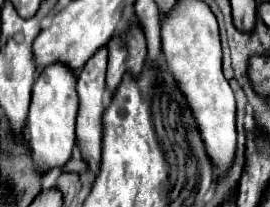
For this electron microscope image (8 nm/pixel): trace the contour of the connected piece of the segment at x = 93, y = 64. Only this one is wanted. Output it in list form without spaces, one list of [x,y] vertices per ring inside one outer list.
[[[101,47],[85,67],[79,71],[79,115],[77,115],[77,141],[85,159],[101,157],[101,113],[105,109],[105,71],[107,71],[107,47]]]

